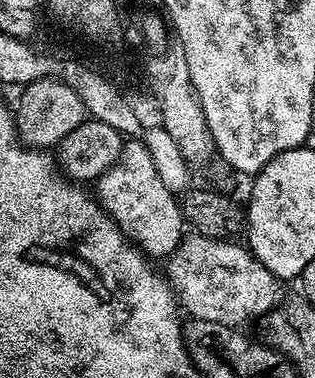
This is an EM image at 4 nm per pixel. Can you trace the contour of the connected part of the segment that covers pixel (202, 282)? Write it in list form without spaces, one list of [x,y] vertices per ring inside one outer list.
[[[190,234],[183,239],[182,245],[169,257],[170,272],[168,279],[174,295],[181,307],[190,311],[195,320],[220,322],[220,326],[241,329],[249,320],[261,321],[283,303],[283,281],[274,276],[260,261],[250,253],[249,247],[241,243],[229,244],[229,239],[214,239],[208,236]]]

